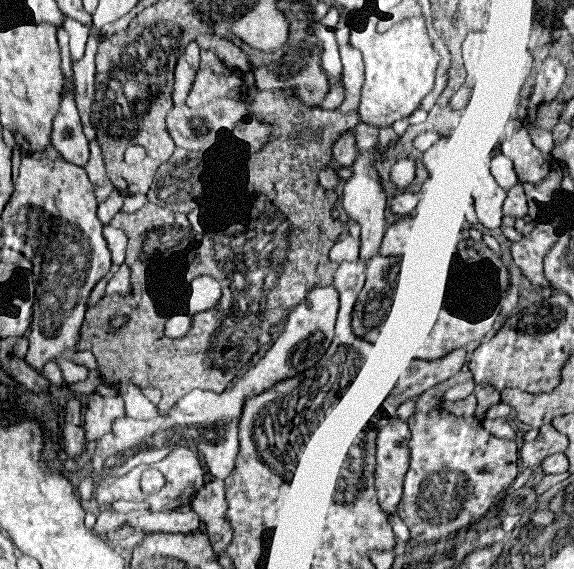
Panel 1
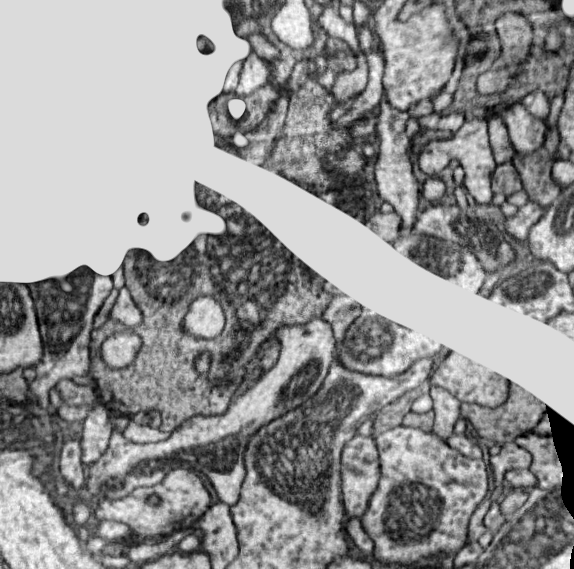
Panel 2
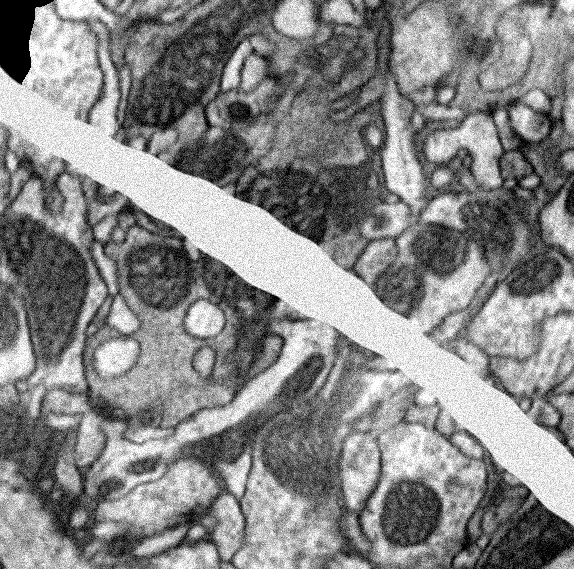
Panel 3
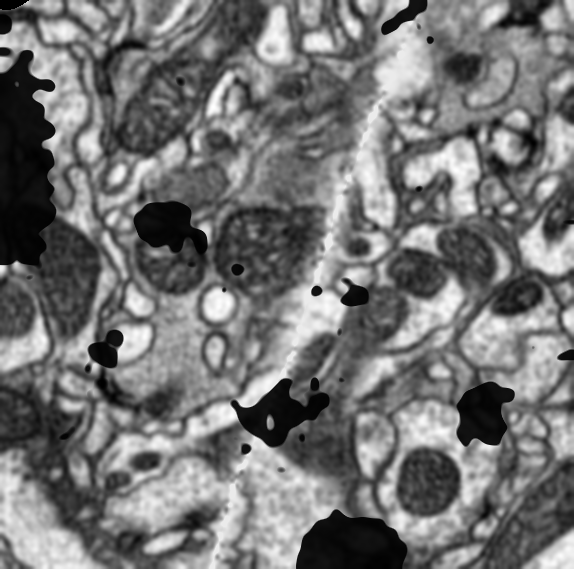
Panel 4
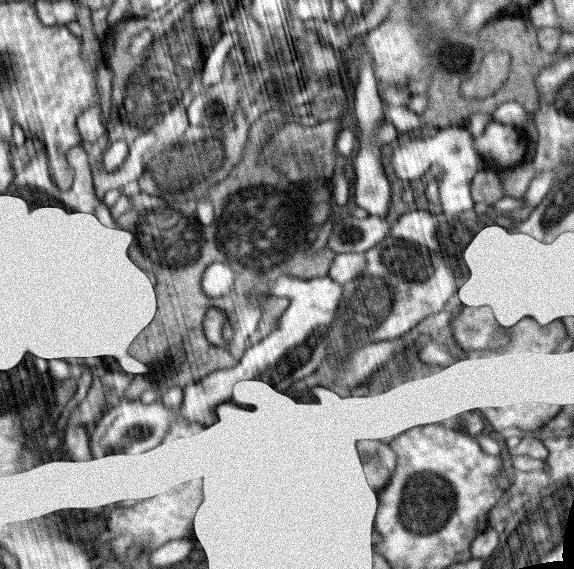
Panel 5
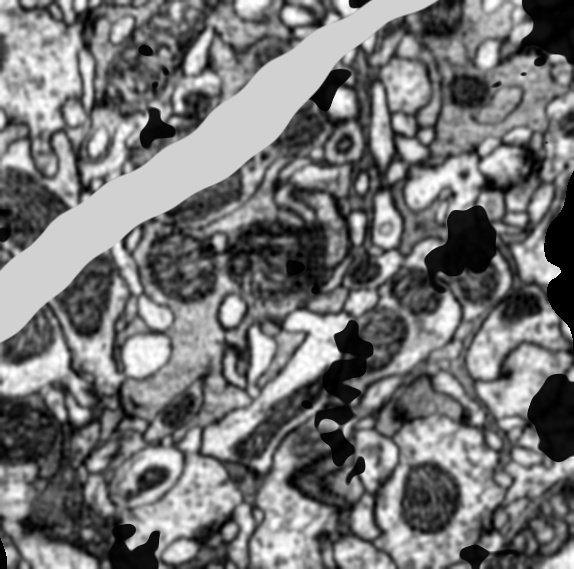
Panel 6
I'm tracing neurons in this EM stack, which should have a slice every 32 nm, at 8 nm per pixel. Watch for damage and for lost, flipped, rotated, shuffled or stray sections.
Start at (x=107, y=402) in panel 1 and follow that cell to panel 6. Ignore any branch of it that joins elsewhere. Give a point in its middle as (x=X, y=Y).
(x=98, y=462)

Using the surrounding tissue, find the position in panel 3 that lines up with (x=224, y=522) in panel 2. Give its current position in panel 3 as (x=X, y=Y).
(x=231, y=511)

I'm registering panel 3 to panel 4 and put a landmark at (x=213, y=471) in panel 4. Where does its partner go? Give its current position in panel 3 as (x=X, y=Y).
(x=208, y=471)

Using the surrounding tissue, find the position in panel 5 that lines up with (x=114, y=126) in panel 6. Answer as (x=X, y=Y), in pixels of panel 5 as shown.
(x=130, y=138)

